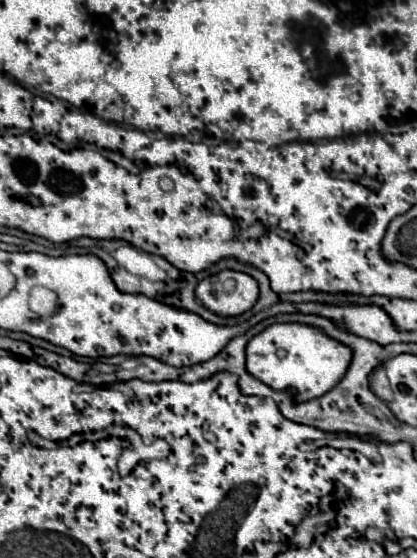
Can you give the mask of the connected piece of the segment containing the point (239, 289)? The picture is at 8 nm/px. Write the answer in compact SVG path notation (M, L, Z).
M221 271L197 285L197 299L205 309L221 317L235 317L249 311L257 297L257 281L239 271Z

